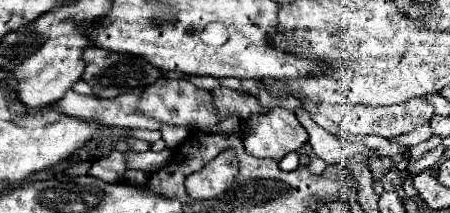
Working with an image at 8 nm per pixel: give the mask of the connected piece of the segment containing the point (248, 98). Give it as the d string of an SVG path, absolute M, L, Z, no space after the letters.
M219 86L213 90L213 96L215 96L215 106L219 106L217 110L221 114L235 114L235 116L247 120L255 114L265 112L259 106L259 102L251 94L245 94L245 91Z

